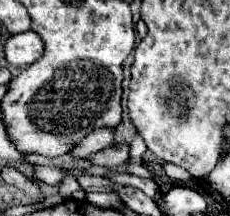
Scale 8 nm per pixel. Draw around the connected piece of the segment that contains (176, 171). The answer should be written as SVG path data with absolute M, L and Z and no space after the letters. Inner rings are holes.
M166 163L163 166L166 175L174 181L187 181L192 179L192 176L180 166Z

